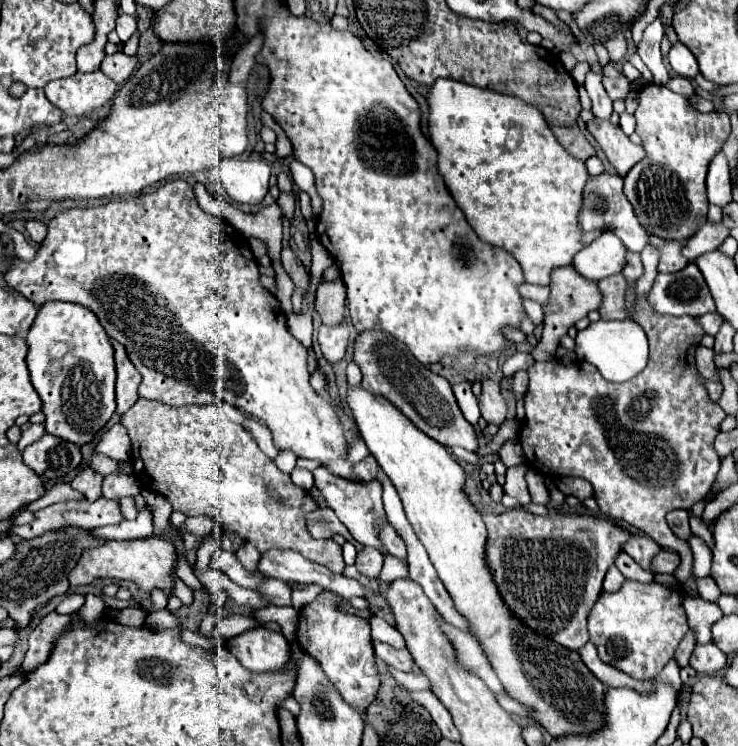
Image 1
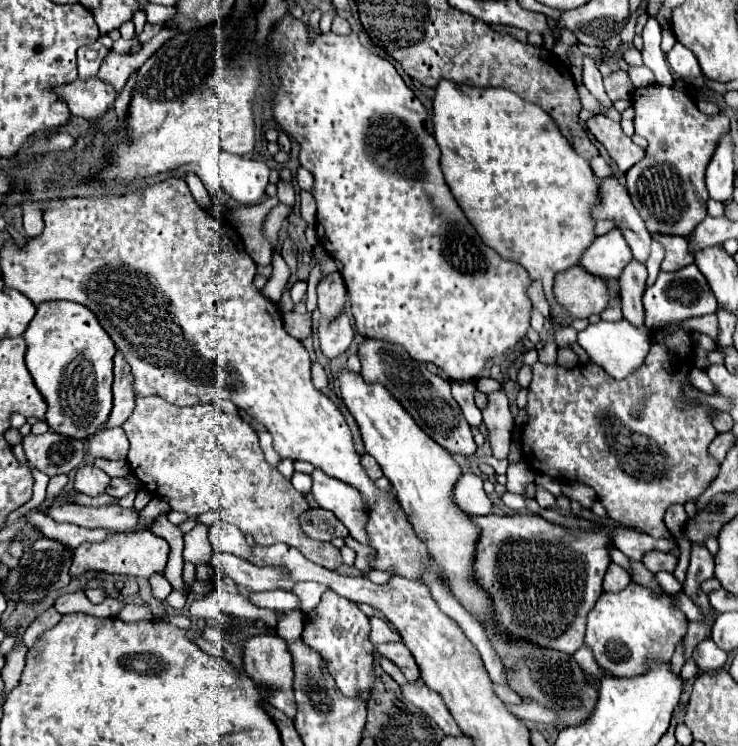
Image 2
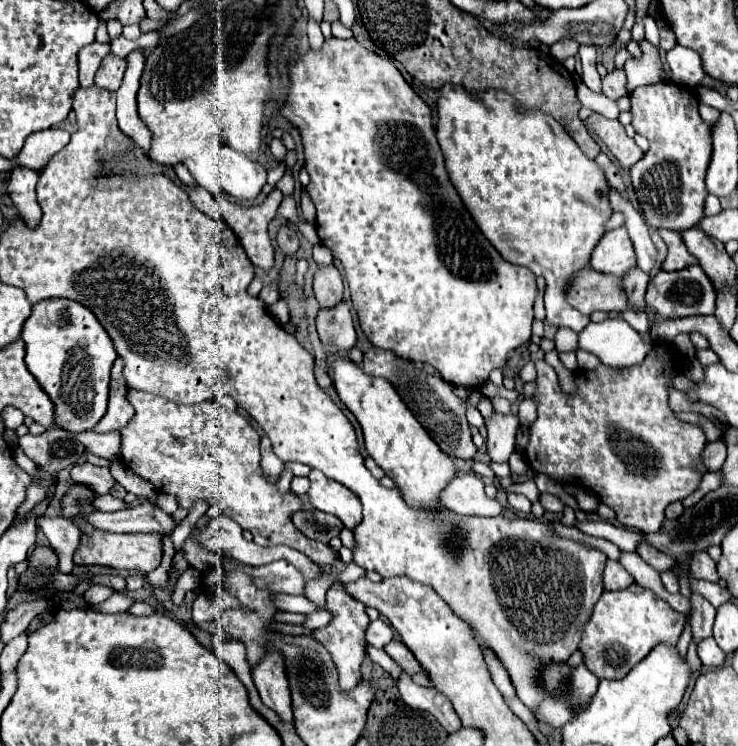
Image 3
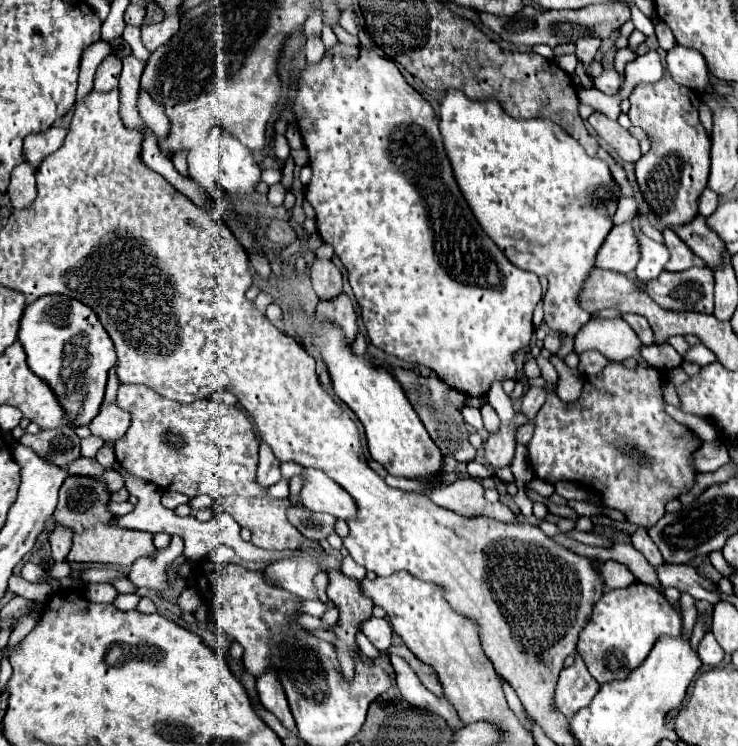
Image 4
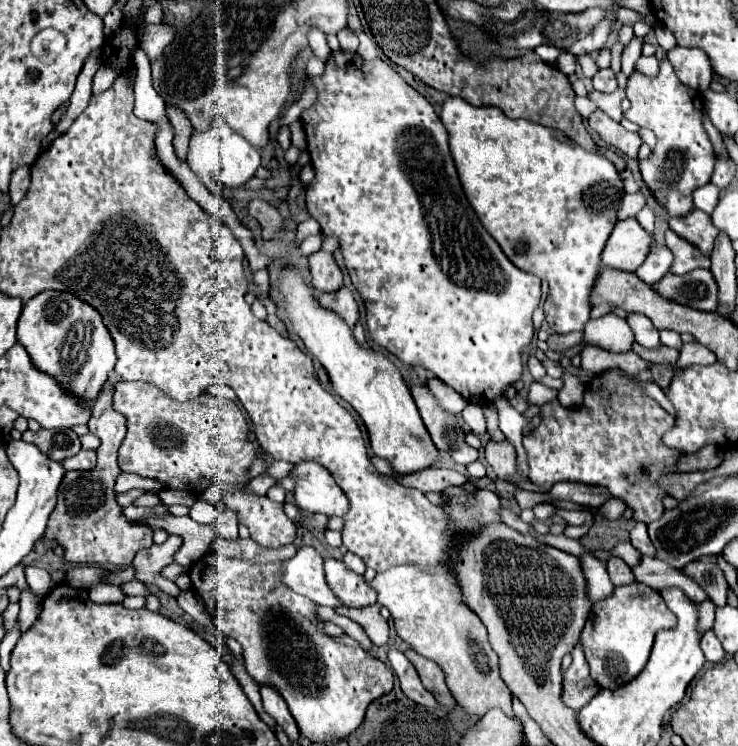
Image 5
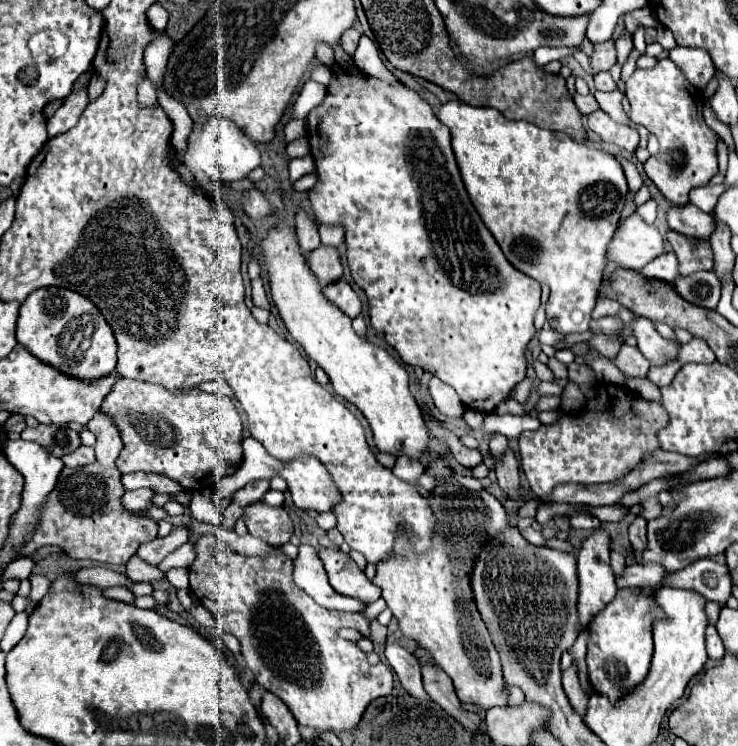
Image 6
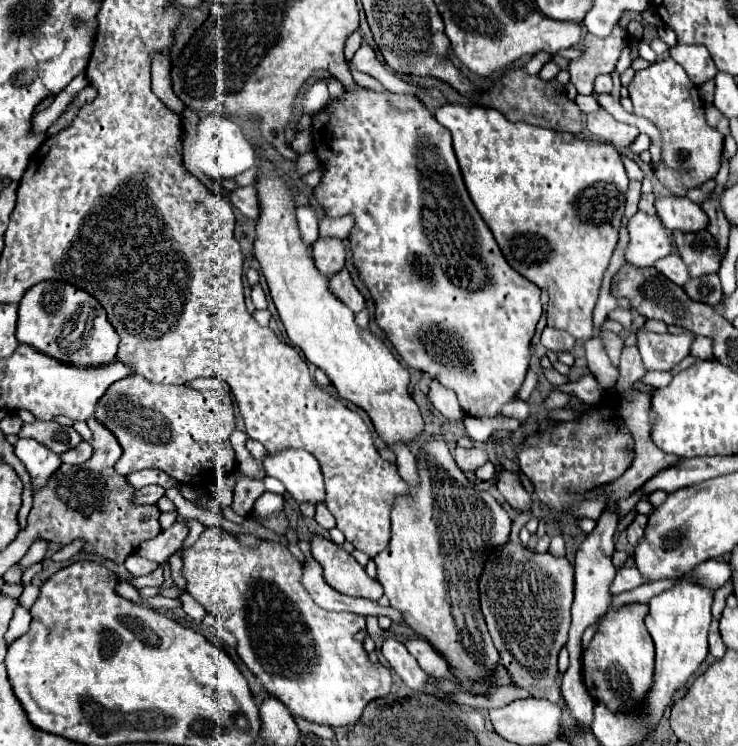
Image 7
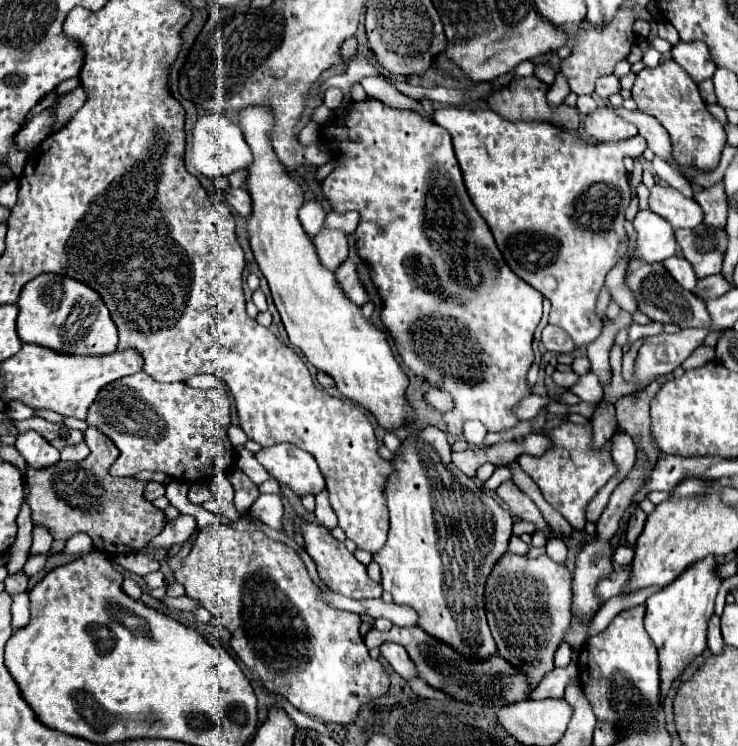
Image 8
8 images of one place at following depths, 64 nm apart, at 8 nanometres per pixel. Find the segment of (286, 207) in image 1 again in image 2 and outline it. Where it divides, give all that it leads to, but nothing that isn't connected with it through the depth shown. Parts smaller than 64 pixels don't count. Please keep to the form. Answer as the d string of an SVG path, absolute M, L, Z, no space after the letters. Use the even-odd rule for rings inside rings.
M278 182L278 200L282 202L282 204L286 204L286 206L294 206L294 188L292 188L292 184L286 184L286 182Z

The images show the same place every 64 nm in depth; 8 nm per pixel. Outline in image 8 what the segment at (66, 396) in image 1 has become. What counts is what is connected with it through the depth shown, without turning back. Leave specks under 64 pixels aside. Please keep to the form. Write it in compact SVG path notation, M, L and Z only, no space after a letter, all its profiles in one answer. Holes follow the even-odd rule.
M44 274L38 276L38 280L32 280L24 286L20 300L18 300L18 338L28 344L38 344L44 348L50 348L60 354L74 354L74 356L104 356L116 352L118 344L118 332L108 316L108 308L104 308L104 302L92 288L82 286L78 280L64 278L64 276L52 276Z

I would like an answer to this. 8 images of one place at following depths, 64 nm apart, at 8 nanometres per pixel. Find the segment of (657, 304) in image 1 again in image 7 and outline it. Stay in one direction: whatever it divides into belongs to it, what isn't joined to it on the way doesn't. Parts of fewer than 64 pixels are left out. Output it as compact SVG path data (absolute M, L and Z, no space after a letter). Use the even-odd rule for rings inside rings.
M716 274L700 276L700 278L690 278L684 286L684 292L692 296L694 302L704 302L704 304L718 304L722 300L722 290L720 290L720 278Z

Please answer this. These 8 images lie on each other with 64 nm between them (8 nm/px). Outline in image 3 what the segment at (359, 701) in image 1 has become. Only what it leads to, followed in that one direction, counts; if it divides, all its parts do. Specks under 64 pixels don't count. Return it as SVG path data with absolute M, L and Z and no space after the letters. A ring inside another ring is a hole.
M334 584L328 594L326 594L326 606L324 606L330 614L332 620L328 626L312 630L312 638L316 642L320 642L332 656L334 666L338 670L338 682L342 690L352 690L354 686L358 686L364 678L362 678L362 662L366 658L366 628L370 624L370 618L366 614L366 606L360 604L358 600L354 600L352 596L348 596L344 592L344 588L340 584Z

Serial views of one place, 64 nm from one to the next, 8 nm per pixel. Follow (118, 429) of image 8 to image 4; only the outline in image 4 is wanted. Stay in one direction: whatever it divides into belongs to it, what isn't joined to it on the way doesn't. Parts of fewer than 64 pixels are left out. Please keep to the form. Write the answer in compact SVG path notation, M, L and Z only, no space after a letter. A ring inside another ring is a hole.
M122 384L118 392L118 404L132 414L132 424L128 432L114 444L116 460L122 468L132 472L134 476L156 484L162 490L180 492L188 498L198 494L208 494L220 504L234 520L252 532L252 544L266 550L322 550L318 542L304 538L286 518L286 510L292 506L288 498L274 498L266 488L256 482L256 466L258 466L258 444L260 440L254 434L254 428L246 414L238 406L226 406L220 400L204 398L192 404L178 404L164 396L158 396L152 388L144 388L140 384Z

